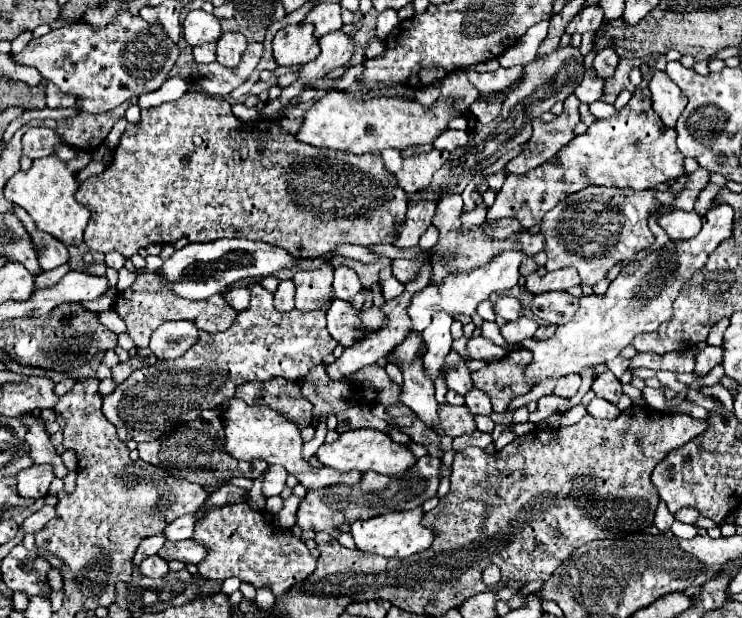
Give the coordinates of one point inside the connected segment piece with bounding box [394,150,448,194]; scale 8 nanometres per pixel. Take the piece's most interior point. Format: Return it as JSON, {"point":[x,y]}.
{"point":[416,171]}

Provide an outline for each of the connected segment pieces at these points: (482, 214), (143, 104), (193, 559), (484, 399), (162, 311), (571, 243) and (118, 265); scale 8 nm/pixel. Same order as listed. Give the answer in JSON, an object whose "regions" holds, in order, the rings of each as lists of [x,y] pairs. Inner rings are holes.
{"regions":[[[[482,204],[482,206],[478,206],[478,208],[474,208],[472,212],[462,214],[462,220],[464,220],[464,226],[466,226],[466,228],[484,224],[484,222],[486,222],[486,208],[484,208],[484,204]]],[[[174,76],[174,78],[168,78],[164,86],[160,86],[158,90],[150,92],[150,94],[142,94],[138,96],[138,106],[142,110],[146,108],[156,108],[164,102],[174,102],[178,100],[184,92],[188,90],[188,78],[182,78],[182,76]]],[[[194,540],[164,542],[158,556],[164,558],[166,562],[178,560],[184,564],[200,564],[200,560],[204,560],[204,548],[200,548],[200,544],[194,544]]],[[[472,388],[472,390],[464,396],[464,400],[466,400],[466,406],[468,406],[468,410],[470,410],[472,414],[492,414],[490,400],[488,400],[488,396],[486,396],[482,390]]],[[[154,272],[138,274],[130,288],[118,292],[112,308],[126,322],[128,334],[132,336],[132,340],[138,348],[148,348],[148,340],[150,340],[152,332],[168,320],[190,320],[196,324],[198,330],[214,334],[214,332],[224,332],[234,322],[234,318],[238,314],[220,294],[210,296],[208,300],[182,298],[182,296],[174,294],[172,288],[168,286],[168,282],[160,276],[156,276]]],[[[584,188],[582,192],[576,192],[572,196],[568,196],[566,200],[562,200],[556,208],[552,208],[544,220],[542,220],[542,232],[546,236],[546,264],[544,268],[550,270],[558,270],[564,266],[574,266],[582,278],[582,284],[596,284],[598,280],[602,280],[606,276],[606,272],[622,262],[628,260],[630,256],[634,256],[638,250],[644,250],[648,246],[654,244],[654,234],[648,228],[648,210],[656,204],[656,200],[652,198],[654,190],[620,190],[620,188]]],[[[113,250],[105,254],[104,262],[107,267],[111,267],[114,270],[120,270],[124,267],[125,257]],[[110,260],[112,260],[112,262],[110,262]]]]}

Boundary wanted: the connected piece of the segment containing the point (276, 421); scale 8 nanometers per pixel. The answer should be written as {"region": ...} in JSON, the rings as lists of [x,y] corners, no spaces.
{"region":[[[232,398],[232,400],[224,400],[220,404],[222,408],[222,426],[224,426],[224,450],[236,458],[236,460],[256,460],[262,458],[268,464],[278,464],[282,468],[286,468],[288,474],[296,476],[296,480],[308,488],[324,488],[328,484],[356,484],[356,480],[360,480],[360,472],[340,472],[328,466],[320,466],[314,468],[310,466],[306,460],[302,460],[302,438],[300,438],[300,428],[286,420],[282,414],[278,414],[276,410],[268,408],[268,406],[248,406],[246,402]]]}

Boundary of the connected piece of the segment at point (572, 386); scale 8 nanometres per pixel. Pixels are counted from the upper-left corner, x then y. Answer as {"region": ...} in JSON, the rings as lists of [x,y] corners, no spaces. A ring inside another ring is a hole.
{"region":[[[570,374],[570,376],[564,376],[556,382],[554,394],[560,398],[572,398],[578,392],[578,388],[580,388],[580,376]]]}

